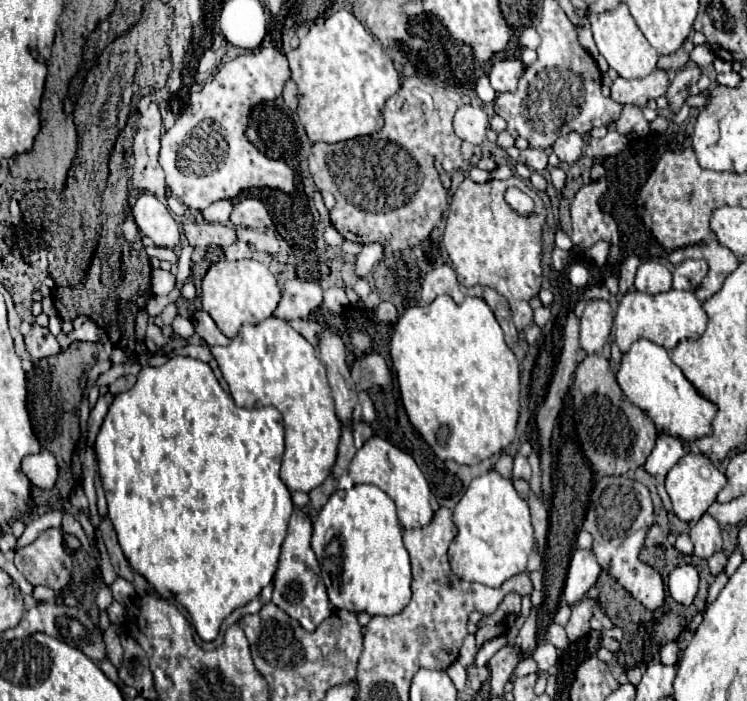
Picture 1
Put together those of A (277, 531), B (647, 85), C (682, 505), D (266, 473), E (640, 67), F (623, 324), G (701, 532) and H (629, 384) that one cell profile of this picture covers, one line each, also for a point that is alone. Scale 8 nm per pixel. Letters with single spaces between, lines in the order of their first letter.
A D
B
C
E
F
G
H

